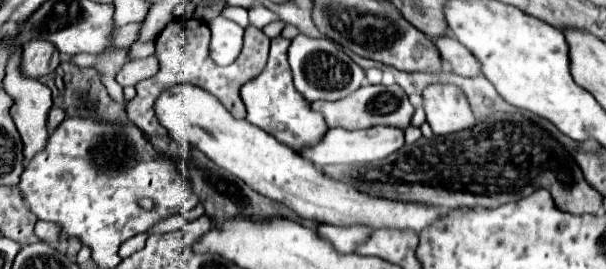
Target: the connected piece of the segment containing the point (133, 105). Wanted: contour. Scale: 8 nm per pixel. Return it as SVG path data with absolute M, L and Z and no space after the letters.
M173 19L159 33L155 55L159 59L161 69L157 75L139 81L135 85L135 89L137 89L135 99L131 99L127 103L127 117L139 129L143 129L147 135L167 135L163 131L163 127L159 127L159 121L155 119L155 111L151 111L151 103L159 97L159 91L179 85L179 83L193 83L193 85L209 91L227 107L227 111L231 111L231 115L235 115L235 119L245 119L247 109L241 99L241 87L247 81L255 79L263 71L263 67L267 63L267 55L269 55L269 37L265 37L265 33L257 27L247 27L245 37L243 37L243 49L229 67L219 67L209 57L209 39L211 39L211 31L209 31L207 23L203 23L199 19Z

